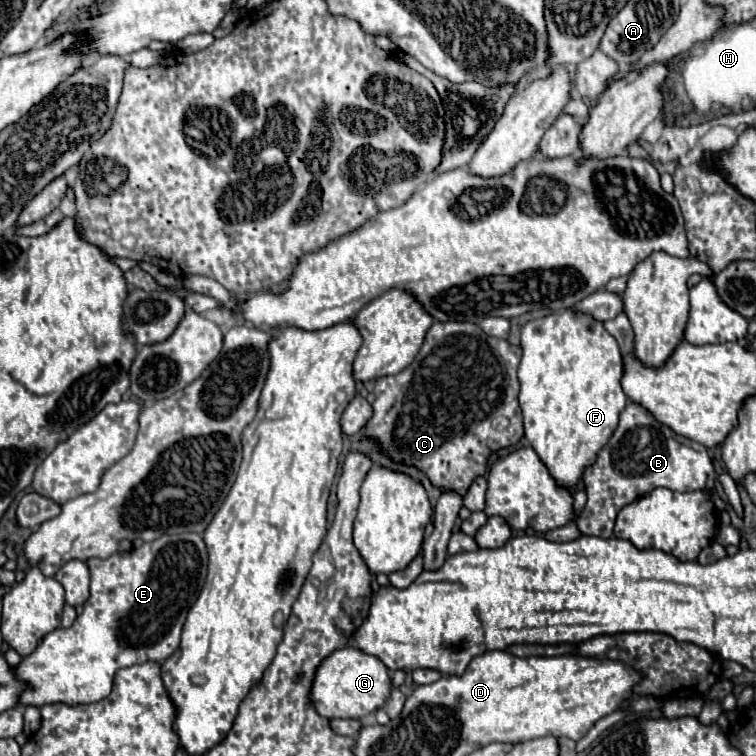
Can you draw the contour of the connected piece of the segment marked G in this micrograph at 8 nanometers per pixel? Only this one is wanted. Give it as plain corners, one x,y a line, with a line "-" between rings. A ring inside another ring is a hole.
344,647
324,657
322,663
318,665
314,685
310,691
310,701
314,701
318,715
326,719
334,717
360,719
382,707
388,701
390,689
392,689
390,675
386,665
382,665
382,661
362,653
356,647

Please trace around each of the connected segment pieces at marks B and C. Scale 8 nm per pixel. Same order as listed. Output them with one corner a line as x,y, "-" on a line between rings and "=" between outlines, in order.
628,403
620,413
620,423
608,445
598,453
598,461
586,469
584,487
588,501
576,519
580,533
594,537
610,537
618,511
634,499
650,493
656,487
672,491
710,491
714,489
716,473
704,445
692,443
676,435
670,427
658,423
646,409
=
436,321
428,329
418,355
404,371
376,379
376,401
372,403
374,415
370,417
366,431
370,437
380,441
382,451
394,461
416,465
430,477
432,485
440,489
456,489
460,495
466,495
470,483
486,473
490,453
506,445
514,445
524,437
518,405
520,385
516,377
520,357
520,347
510,345
506,339
482,333
482,329
474,323

